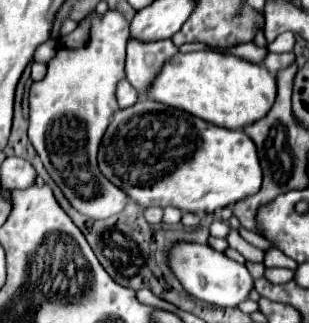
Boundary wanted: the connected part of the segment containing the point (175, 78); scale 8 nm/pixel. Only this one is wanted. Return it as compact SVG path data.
M194 51L186 55L176 53L174 59L170 59L156 77L148 97L188 111L200 119L212 121L218 127L244 129L268 115L276 101L276 93L276 75L270 73L264 65L250 63L236 55Z

